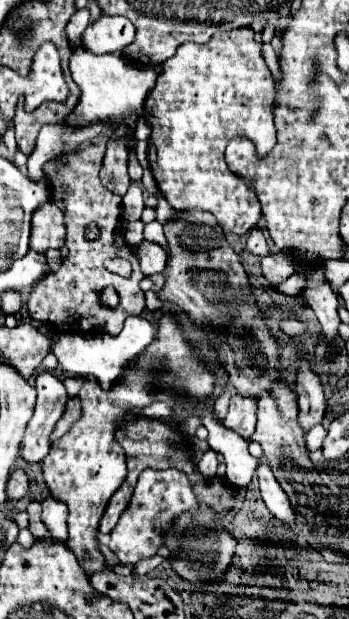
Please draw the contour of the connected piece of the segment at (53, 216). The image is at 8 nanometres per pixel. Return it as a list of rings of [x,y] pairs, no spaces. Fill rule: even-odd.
[[[45,203],[33,213],[29,247],[37,253],[45,253],[49,249],[61,249],[63,245],[65,245],[65,223],[61,209],[53,203]]]

